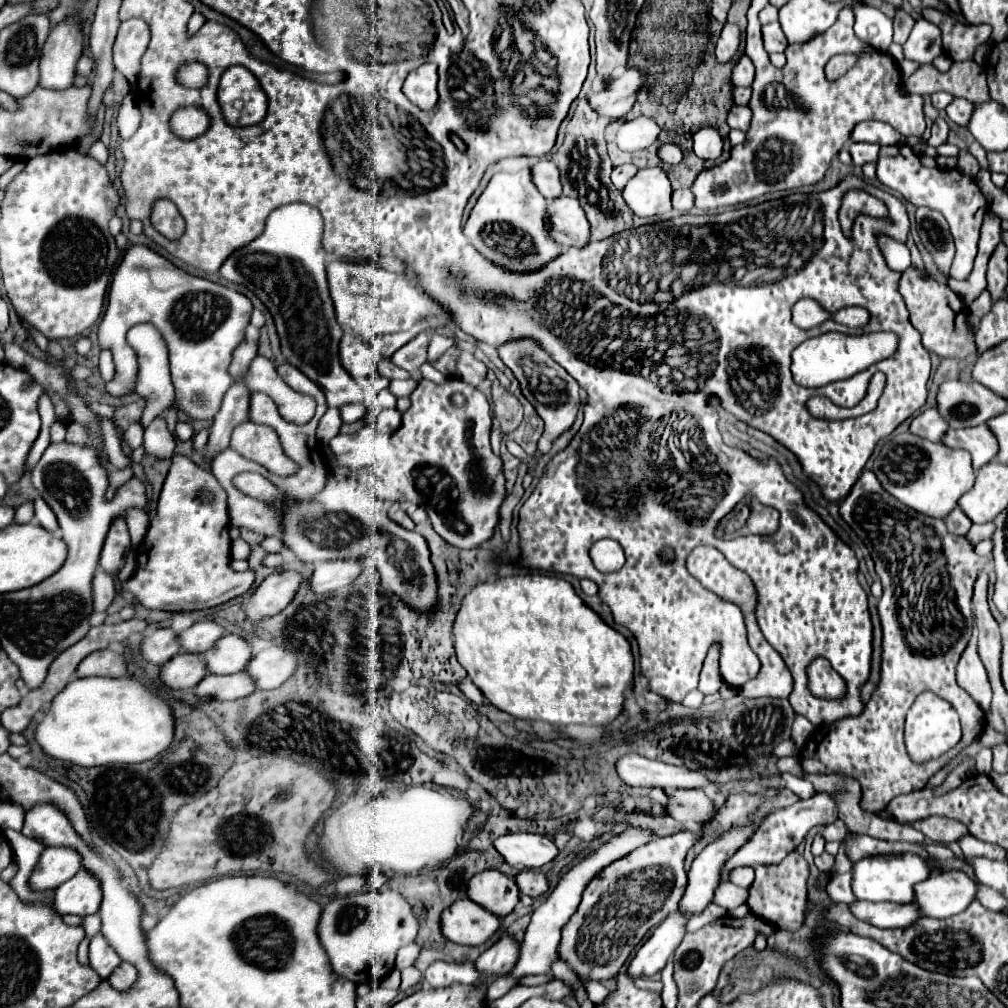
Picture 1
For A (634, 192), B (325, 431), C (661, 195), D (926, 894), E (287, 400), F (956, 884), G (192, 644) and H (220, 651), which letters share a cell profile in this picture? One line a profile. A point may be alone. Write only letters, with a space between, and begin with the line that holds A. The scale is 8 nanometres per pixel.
A C
B
D F
E
G
H

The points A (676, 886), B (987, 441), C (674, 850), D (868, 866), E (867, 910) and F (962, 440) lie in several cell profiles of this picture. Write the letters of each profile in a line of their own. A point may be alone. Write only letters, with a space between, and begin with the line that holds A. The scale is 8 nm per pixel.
A C
B F
D
E

